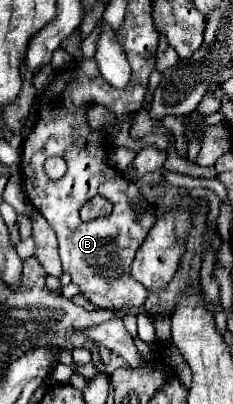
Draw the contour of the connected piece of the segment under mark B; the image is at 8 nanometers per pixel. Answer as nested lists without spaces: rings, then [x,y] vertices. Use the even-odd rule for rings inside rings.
[[[94,59],[78,61],[70,71],[58,73],[50,87],[42,95],[40,121],[32,133],[24,139],[22,149],[22,173],[26,183],[28,201],[44,215],[48,225],[58,237],[58,249],[64,271],[72,275],[72,283],[78,283],[82,293],[100,309],[130,311],[144,305],[148,291],[142,283],[130,277],[130,263],[146,239],[156,215],[150,211],[140,223],[134,221],[134,211],[128,205],[130,197],[138,197],[138,187],[126,181],[118,169],[110,167],[106,161],[104,147],[100,143],[102,135],[92,131],[86,121],[86,111],[94,103],[106,105],[116,117],[132,115],[142,109],[146,87],[138,81],[130,81],[126,89],[114,89],[106,85],[94,65]],[[52,155],[62,155],[68,163],[68,171],[62,179],[52,181],[44,173],[44,161]],[[102,195],[114,203],[110,217],[100,217],[84,223],[80,219],[80,209],[86,199]]]

